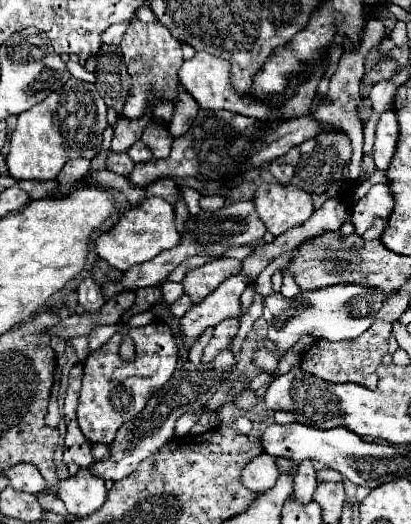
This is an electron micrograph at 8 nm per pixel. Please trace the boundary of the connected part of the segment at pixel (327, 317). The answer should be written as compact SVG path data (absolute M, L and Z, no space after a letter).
M344 283L316 291L300 291L292 299L286 299L280 293L270 293L264 299L264 319L268 321L268 339L276 345L276 351L256 349L252 361L260 371L274 373L280 357L302 335L314 335L316 339L328 339L328 341L354 339L374 323L382 303L384 303L384 293L376 287L368 287L362 283Z

